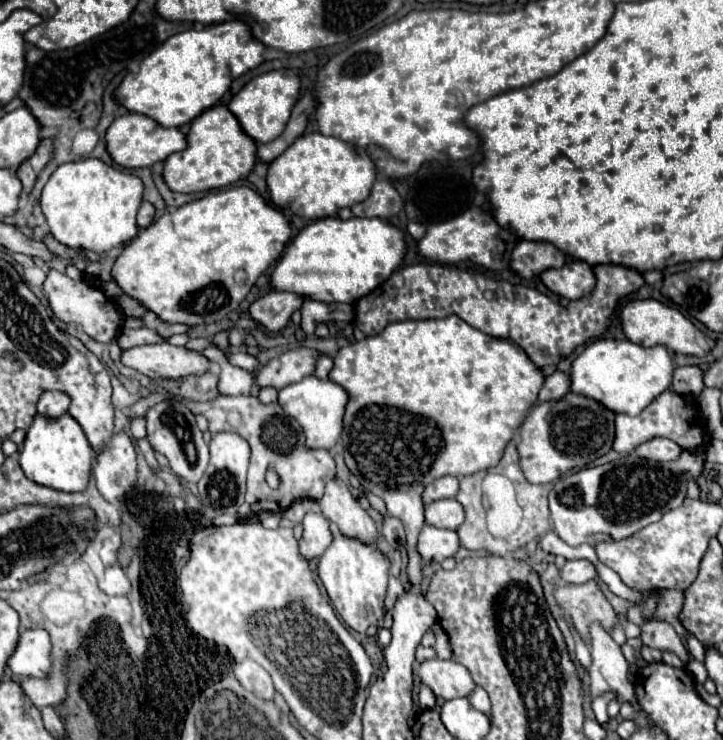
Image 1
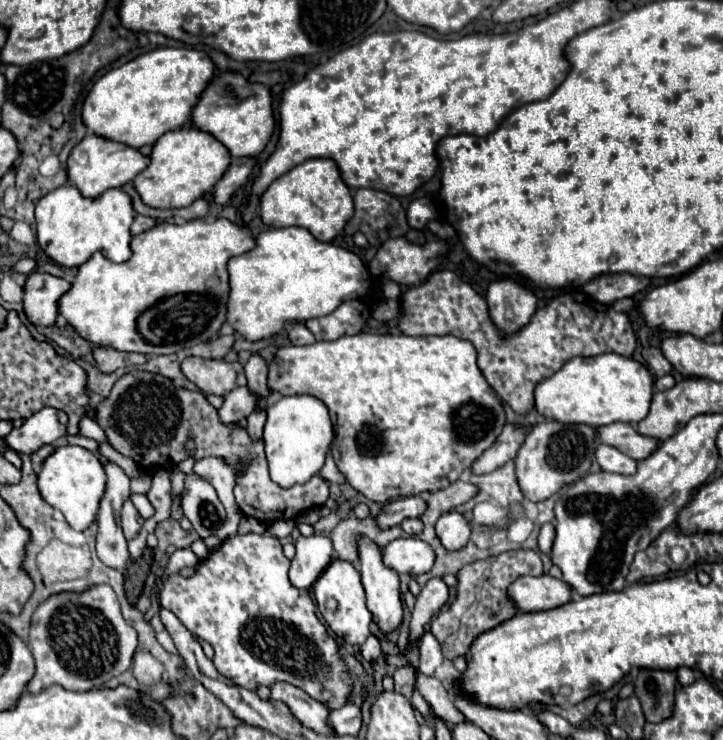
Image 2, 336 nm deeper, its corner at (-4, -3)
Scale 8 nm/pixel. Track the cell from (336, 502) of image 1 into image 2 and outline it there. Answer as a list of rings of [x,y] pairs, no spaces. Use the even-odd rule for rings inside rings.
[[[366,536],[360,538],[358,552],[360,552],[360,574],[362,574],[362,586],[366,590],[368,610],[372,612],[374,622],[378,624],[378,628],[384,634],[390,634],[390,632],[398,630],[398,626],[402,624],[402,614],[404,614],[402,600],[400,600],[400,590],[398,590],[398,586],[400,586],[398,574],[392,572],[392,568],[384,566],[384,562],[382,562],[382,550],[372,540],[368,540]]]

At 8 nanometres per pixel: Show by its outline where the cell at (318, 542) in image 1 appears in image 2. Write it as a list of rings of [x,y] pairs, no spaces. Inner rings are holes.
[[[320,534],[300,536],[296,542],[296,556],[290,566],[290,582],[296,588],[310,590],[318,576],[332,562],[332,540]]]

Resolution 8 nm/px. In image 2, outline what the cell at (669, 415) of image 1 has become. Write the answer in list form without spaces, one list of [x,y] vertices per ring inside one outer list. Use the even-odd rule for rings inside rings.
[[[598,444],[594,456],[604,472],[614,472],[614,474],[622,474],[622,476],[636,474],[636,462],[612,446]]]

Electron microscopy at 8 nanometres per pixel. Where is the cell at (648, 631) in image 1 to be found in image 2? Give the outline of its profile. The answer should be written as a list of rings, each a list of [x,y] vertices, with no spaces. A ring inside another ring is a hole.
[[[640,670],[634,680],[634,696],[642,704],[646,722],[658,724],[672,716],[676,692],[676,672],[672,670]]]

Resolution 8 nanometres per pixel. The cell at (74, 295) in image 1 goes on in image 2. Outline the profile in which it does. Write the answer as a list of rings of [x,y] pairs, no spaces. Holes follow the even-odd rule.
[[[30,272],[24,284],[24,314],[34,326],[52,326],[56,320],[56,300],[70,288],[70,282],[46,274]]]

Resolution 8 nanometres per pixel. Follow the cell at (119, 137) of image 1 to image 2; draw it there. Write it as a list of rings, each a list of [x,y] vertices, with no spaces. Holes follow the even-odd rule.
[[[86,134],[86,138],[72,148],[66,160],[66,176],[70,184],[80,190],[82,196],[96,198],[108,188],[120,188],[126,182],[132,182],[134,176],[140,174],[146,166],[148,166],[148,156],[142,156],[138,150],[126,144],[104,140],[94,134]]]

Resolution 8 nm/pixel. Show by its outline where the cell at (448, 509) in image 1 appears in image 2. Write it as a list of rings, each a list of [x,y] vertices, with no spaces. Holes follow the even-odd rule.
[[[446,512],[436,522],[436,534],[446,550],[460,550],[470,540],[470,524],[460,512]]]

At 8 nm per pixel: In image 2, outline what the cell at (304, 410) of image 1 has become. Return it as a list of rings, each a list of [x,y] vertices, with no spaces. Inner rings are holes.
[[[280,396],[266,410],[266,424],[262,438],[266,460],[270,466],[270,478],[282,488],[304,484],[324,466],[326,452],[334,438],[328,408],[324,406],[322,400],[314,396]]]

